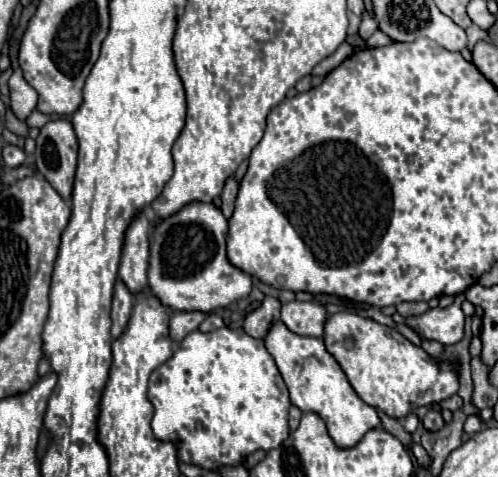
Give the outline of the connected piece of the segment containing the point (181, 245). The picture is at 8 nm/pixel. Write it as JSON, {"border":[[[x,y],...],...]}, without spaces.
{"border":[[[188,204],[178,214],[162,220],[156,228],[152,228],[150,236],[150,264],[148,264],[148,284],[172,310],[178,308],[202,308],[202,312],[214,312],[216,308],[224,308],[230,304],[236,304],[238,300],[246,298],[252,290],[252,274],[236,268],[230,264],[226,256],[226,236],[228,236],[228,220],[222,216],[222,212],[214,204]]]}

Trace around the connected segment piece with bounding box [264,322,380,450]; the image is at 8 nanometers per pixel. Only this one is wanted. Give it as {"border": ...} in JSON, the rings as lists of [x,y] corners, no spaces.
{"border":[[[276,322],[270,326],[264,344],[288,386],[292,404],[298,406],[302,412],[316,412],[324,420],[328,434],[338,448],[354,448],[368,430],[380,426],[380,416],[376,408],[360,400],[360,396],[346,380],[340,364],[326,352],[322,338],[298,336],[290,332],[282,322]]]}

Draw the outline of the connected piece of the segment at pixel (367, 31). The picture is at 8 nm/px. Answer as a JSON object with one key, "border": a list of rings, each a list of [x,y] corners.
{"border":[[[364,10],[362,12],[362,22],[360,22],[360,30],[358,30],[358,34],[366,40],[370,34],[374,34],[374,30],[378,28],[378,24],[376,24],[376,20]]]}

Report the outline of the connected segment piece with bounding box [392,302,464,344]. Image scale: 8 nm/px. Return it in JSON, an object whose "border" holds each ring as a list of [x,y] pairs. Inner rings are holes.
{"border":[[[454,302],[448,308],[430,308],[426,316],[418,316],[418,320],[402,320],[402,316],[394,314],[394,322],[404,322],[412,326],[422,338],[436,340],[440,344],[456,344],[464,336],[464,312],[460,302]]]}

